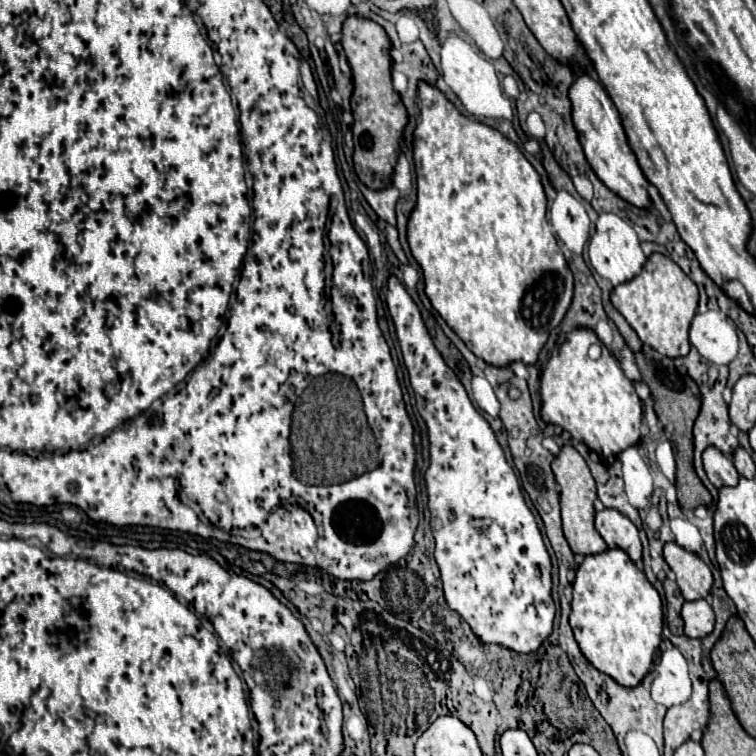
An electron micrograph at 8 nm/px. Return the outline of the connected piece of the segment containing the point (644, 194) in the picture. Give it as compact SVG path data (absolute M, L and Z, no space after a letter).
M576 71L574 81L568 91L570 103L572 103L572 121L578 131L578 139L582 143L582 149L586 153L588 163L592 165L598 179L612 189L616 195L626 199L628 203L634 203L636 207L646 207L650 203L648 197L648 179L644 177L636 155L632 153L626 135L622 131L622 123L618 119L618 111L604 91L604 87L586 71Z

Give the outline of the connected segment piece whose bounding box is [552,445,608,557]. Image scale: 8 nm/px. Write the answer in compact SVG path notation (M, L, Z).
M564 445L560 455L554 459L552 463L552 471L556 475L556 481L560 485L560 505L562 505L562 523L564 523L564 535L572 547L572 551L576 555L596 555L608 549L606 541L598 535L596 527L594 527L594 501L596 501L596 483L590 475L590 469L586 465L586 461L582 459L582 455L570 447Z

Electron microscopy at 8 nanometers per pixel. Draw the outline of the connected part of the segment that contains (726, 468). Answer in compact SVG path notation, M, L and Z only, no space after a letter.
M708 447L702 455L704 459L704 469L706 469L706 475L710 479L710 483L720 489L720 487L734 487L740 479L736 467L732 465L732 459L722 455L718 449L714 447Z

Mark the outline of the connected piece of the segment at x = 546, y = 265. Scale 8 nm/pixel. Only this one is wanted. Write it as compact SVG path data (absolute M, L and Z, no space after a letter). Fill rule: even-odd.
M420 83L418 97L422 103L420 123L414 131L418 203L408 221L408 243L424 271L426 295L478 359L494 367L514 361L534 365L550 331L564 319L574 295L572 271L546 219L546 195L540 175L516 143L500 131L464 117L436 87Z

